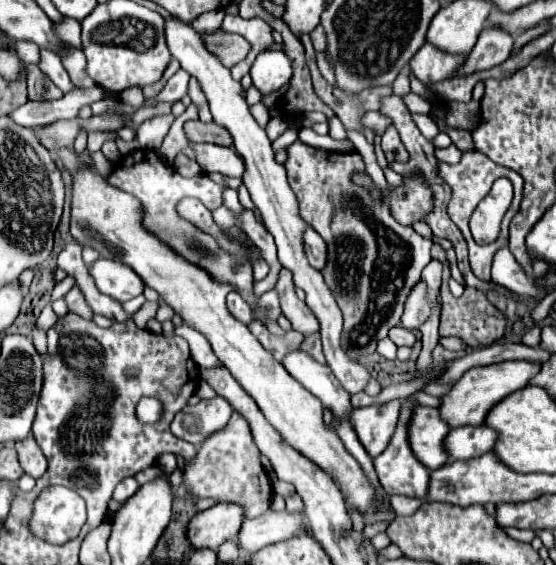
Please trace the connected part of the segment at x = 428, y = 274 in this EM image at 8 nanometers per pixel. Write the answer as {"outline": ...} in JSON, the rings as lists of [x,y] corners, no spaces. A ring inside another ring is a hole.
{"outline":[[[433,259],[433,261],[423,269],[423,279],[425,279],[425,283],[431,287],[429,291],[433,291],[433,295],[439,295],[441,271],[443,271],[443,263],[437,261],[437,259]]]}

